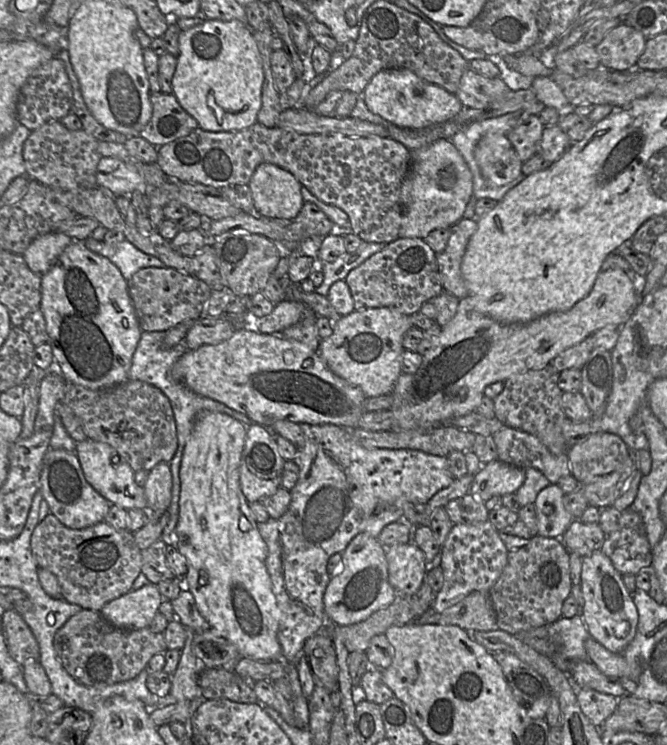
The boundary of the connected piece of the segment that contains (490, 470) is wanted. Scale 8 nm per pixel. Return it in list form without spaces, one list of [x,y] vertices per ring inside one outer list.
[[[498,459],[481,466],[474,474],[470,494],[482,502],[493,496],[516,493],[525,480],[525,469]]]

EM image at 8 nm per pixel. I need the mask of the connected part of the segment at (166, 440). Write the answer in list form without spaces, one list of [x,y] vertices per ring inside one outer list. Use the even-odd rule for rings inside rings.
[[[128,380],[111,388],[90,390],[66,382],[61,403],[68,406],[79,419],[87,438],[109,444],[135,472],[150,471],[161,462],[169,463],[175,455],[177,432],[172,407],[169,399],[153,385],[139,380]]]

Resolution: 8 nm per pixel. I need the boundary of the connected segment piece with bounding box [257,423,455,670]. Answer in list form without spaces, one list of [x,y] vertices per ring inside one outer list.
[[[301,423],[300,427],[305,437],[305,445],[302,449],[299,449],[297,457],[293,460],[299,466],[299,476],[295,486],[290,490],[291,502],[288,510],[277,519],[270,517],[268,521],[257,524],[258,530],[268,548],[266,567],[271,578],[272,592],[281,612],[277,639],[281,646],[282,655],[287,662],[294,662],[297,670],[299,658],[303,654],[305,641],[317,633],[321,627],[325,628],[326,622],[329,620],[326,618],[323,598],[326,587],[331,579],[331,575],[327,572],[327,563],[330,556],[335,553],[342,553],[350,541],[361,532],[368,533],[372,537],[377,538],[385,526],[392,522],[403,520],[403,507],[405,503],[426,504],[438,491],[448,487],[455,480],[448,469],[448,458],[446,456],[436,456],[412,449],[365,448],[354,439],[351,429],[345,429],[333,424],[311,425]]]

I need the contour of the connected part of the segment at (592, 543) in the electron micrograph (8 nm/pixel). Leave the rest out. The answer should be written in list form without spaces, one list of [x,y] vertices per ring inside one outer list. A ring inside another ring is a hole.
[[[573,519],[560,538],[569,553],[581,558],[601,550],[605,539],[599,523],[583,523],[579,519]]]

